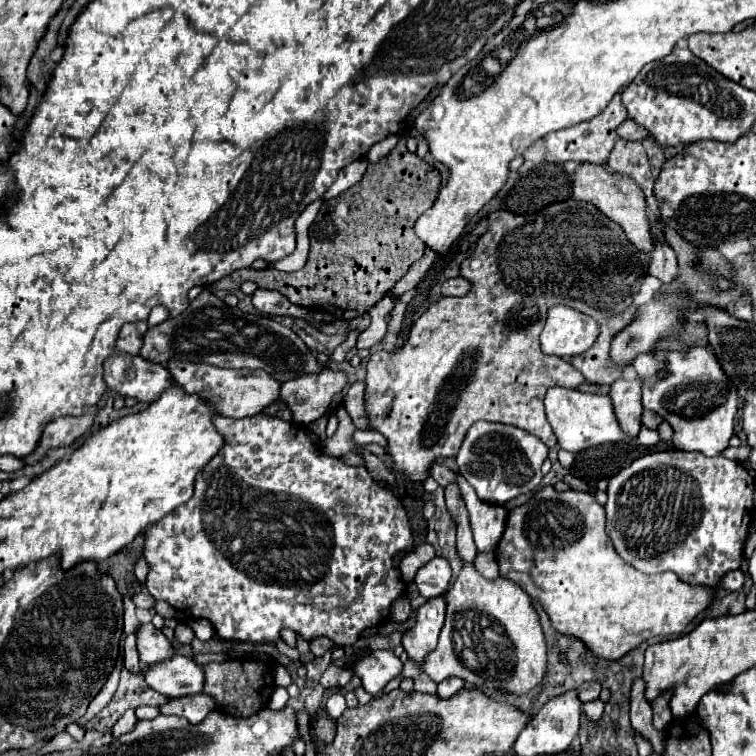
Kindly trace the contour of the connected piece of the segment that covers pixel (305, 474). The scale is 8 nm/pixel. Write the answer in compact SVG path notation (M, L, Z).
M266 414L260 416L246 416L240 420L216 416L212 418L218 432L224 436L224 448L204 466L200 476L196 476L194 496L178 506L172 514L164 516L160 522L146 528L144 536L144 558L150 566L146 588L156 600L166 600L180 612L186 612L194 618L206 618L216 628L218 636L226 640L242 640L242 642L276 642L278 632L282 628L292 628L294 632L302 634L304 640L312 640L316 636L328 636L334 644L346 646L354 644L362 630L376 626L380 620L390 616L392 602L404 594L406 586L402 582L400 570L394 568L394 556L400 550L408 550L412 546L412 530L408 524L406 510L402 508L400 500L386 488L378 486L364 466L348 466L338 458L324 456L320 450L314 448L310 436L296 424L284 422L280 418L272 418Z

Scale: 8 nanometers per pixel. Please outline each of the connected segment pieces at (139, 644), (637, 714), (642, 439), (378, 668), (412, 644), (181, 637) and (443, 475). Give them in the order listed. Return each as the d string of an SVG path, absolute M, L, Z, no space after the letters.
M150 622L138 626L138 630L136 630L136 648L138 648L142 668L146 668L148 664L154 664L158 660L166 660L166 658L174 656L172 644Z
M636 678L632 682L632 696L630 696L630 722L636 732L642 734L642 738L650 740L656 754L662 754L660 744L664 744L664 736L652 726L652 708L648 700L644 698L644 680Z
M642 428L640 434L638 434L638 442L640 442L642 446L654 446L654 444L658 444L658 440L660 440L660 436L658 436L656 430Z
M376 650L354 664L352 672L362 680L368 694L376 696L402 670L402 662L392 650Z
M432 598L418 610L416 626L402 634L402 646L410 660L422 666L424 656L436 648L440 628L444 626L444 598Z
M178 624L178 626L174 628L174 638L176 638L180 644L190 644L195 638L195 634L190 630L190 626Z
M434 464L434 466L432 466L430 476L432 476L442 488L446 488L446 486L450 486L450 484L458 484L458 476L456 476L452 470L448 470L446 466L440 466L440 464Z

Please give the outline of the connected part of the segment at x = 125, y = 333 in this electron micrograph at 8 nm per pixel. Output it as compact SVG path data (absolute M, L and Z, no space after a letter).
M124 324L120 334L118 334L118 352L128 352L128 354L138 354L140 344L142 344L142 334L144 334L146 324Z

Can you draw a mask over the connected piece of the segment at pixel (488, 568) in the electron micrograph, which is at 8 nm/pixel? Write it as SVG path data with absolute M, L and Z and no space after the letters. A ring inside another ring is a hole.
M478 552L474 564L476 564L478 572L480 572L484 578L488 578L488 580L494 580L494 578L500 576L500 574L498 574L498 564L496 564L494 552Z

